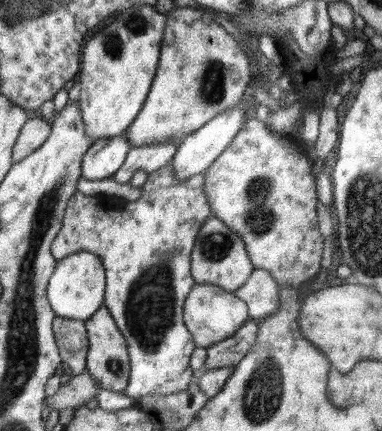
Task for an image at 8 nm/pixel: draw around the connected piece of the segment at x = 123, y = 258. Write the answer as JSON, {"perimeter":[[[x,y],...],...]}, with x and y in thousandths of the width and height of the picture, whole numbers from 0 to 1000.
{"perimeter":[[[448,376],[419,394],[387,406],[374,429],[374,448],[356,473],[330,473],[330,492],[288,492],[288,469],[277,464],[277,487],[251,492],[254,457],[215,455],[199,443],[178,466],[160,531],[131,573],[152,606],[207,580],[238,585],[262,596],[275,626],[275,689],[270,708],[288,722],[309,766],[325,780],[338,817],[343,865],[325,914],[346,926],[372,926],[382,916],[440,919],[492,903],[510,863],[495,835],[510,810],[497,768],[479,740],[479,710],[492,680],[508,668],[500,638],[500,585],[524,527],[542,506],[558,501],[534,443],[537,399],[492,418],[466,418],[453,401]]]}

